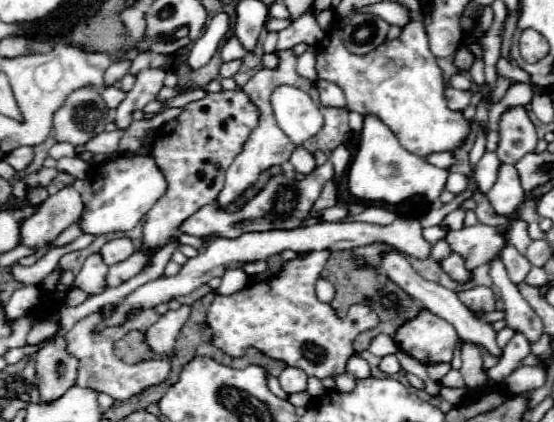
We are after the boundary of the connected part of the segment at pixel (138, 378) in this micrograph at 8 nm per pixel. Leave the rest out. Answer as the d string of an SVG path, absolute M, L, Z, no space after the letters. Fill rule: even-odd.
M102 309L100 313L92 313L88 317L84 317L82 321L78 321L66 335L66 341L68 341L68 351L78 357L80 361L80 369L78 369L78 385L80 387L94 387L96 391L104 391L108 393L110 397L114 397L116 401L126 401L134 395L138 395L140 391L152 387L152 385L158 385L162 383L168 373L170 373L170 361L168 359L152 359L152 361L142 361L142 363L136 363L136 365L128 365L124 361L120 361L116 355L114 355L114 343L124 337L128 331L136 329L136 331L146 331L150 325L154 325L158 321L158 313L154 309L148 309L148 311L136 311L134 315L130 315L130 321L126 321L124 325L120 327L112 327L112 329L106 329L102 333L92 333L96 323L104 317L110 315L110 309Z

